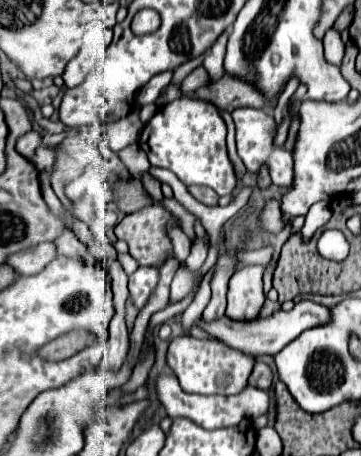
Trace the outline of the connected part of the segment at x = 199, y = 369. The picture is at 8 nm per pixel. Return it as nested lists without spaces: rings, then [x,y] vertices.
[[[178,336],[168,348],[168,366],[176,374],[182,390],[188,394],[240,394],[248,386],[254,364],[254,356],[248,356],[216,340]]]

